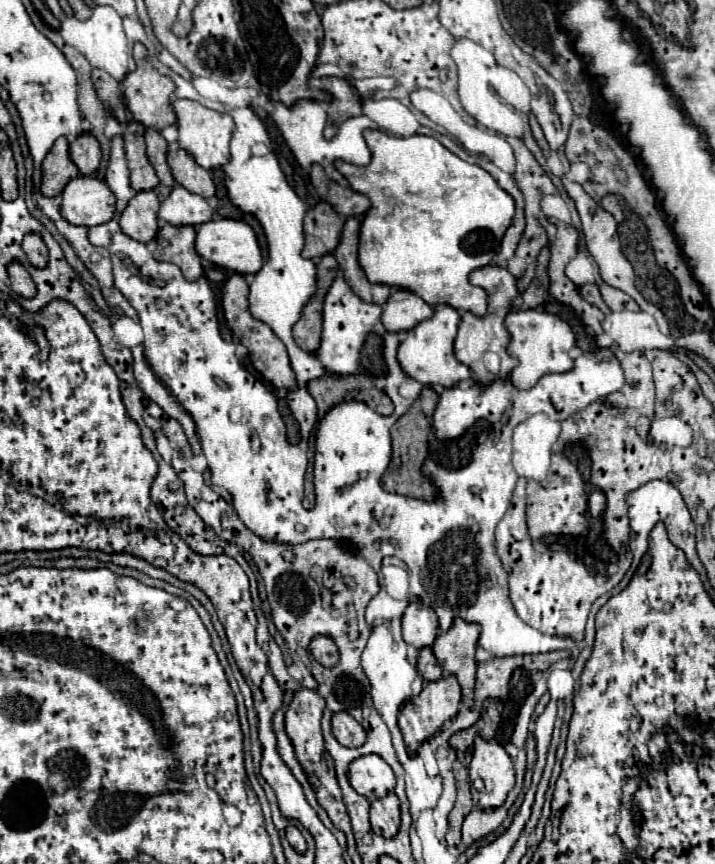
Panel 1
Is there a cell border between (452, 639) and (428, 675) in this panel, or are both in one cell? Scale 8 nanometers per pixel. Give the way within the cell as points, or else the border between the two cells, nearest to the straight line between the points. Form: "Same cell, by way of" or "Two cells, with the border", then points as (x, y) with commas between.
Two cells, with the border (431, 647), (433, 649), (433, 654), (435, 654), (437, 660), (439, 661), (439, 664), (441, 664), (441, 666), (443, 667), (445, 674)

